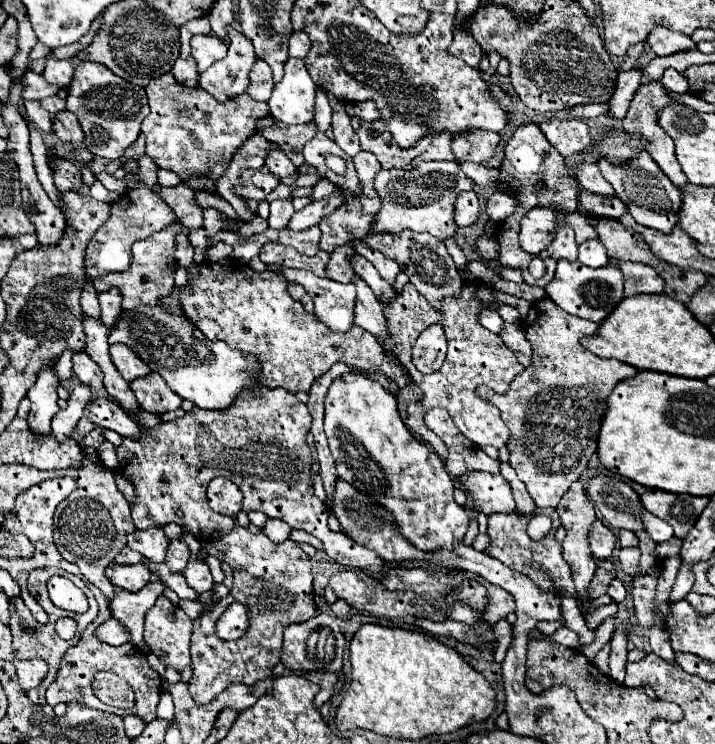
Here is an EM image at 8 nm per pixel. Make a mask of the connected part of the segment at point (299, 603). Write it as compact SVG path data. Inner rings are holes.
M213 478L209 488L207 488L207 498L209 498L209 506L215 512L231 516L235 520L235 528L231 534L219 538L213 542L213 546L221 552L225 552L225 562L233 568L233 576L235 576L235 584L229 592L227 598L223 598L213 612L205 612L201 618L193 620L193 636L191 636L191 662L195 666L193 670L193 678L189 680L189 690L191 696L195 698L195 702L199 704L207 704L211 702L211 698L215 698L215 694L223 692L231 682L259 682L259 678L267 678L271 676L273 666L279 662L279 654L281 654L281 646L283 646L283 630L293 624L293 622L305 622L307 618L315 616L317 610L315 606L311 606L311 586L313 586L313 576L311 576L311 564L309 564L309 556L301 550L301 546L293 540L285 540L285 542L273 542L269 540L265 534L251 534L247 528L241 528L237 523L237 511L241 511L243 496L239 492L239 488L235 484L231 484L227 478ZM231 602L243 602L251 608L251 630L235 642L225 642L215 634L215 622L221 616L221 606L227 606Z

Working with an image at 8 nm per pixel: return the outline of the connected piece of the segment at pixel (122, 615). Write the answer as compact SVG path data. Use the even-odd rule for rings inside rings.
M161 580L149 582L143 590L135 592L135 594L127 594L125 590L117 592L111 608L113 608L113 616L129 628L131 632L131 642L135 646L143 646L143 622L145 622L145 614L147 610L155 604L155 600L163 594L165 584Z

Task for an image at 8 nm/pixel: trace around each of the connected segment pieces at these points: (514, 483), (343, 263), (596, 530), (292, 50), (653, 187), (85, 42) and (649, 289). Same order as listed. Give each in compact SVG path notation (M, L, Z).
M507 462L501 464L501 476L505 476L505 480L509 482L509 486L511 486L511 490L513 490L513 498L515 498L515 502L517 502L517 510L519 510L521 514L531 512L531 510L535 508L535 502L531 502L531 496L527 494L523 482L519 480L519 476L515 474L515 470L513 470Z
M345 244L339 250L333 250L331 260L325 266L325 276L335 282L349 282L351 274L355 274L349 264L349 258L353 254L355 254L355 250L351 250L351 244Z
M597 520L593 526L591 526L591 532L589 532L589 544L591 544L591 554L597 558L597 560L607 560L615 548L615 534L609 526L605 526L601 520Z
M303 32L291 34L291 38L289 38L289 56L291 58L305 58L309 48L311 48L311 42L309 42L307 34L303 34Z
M647 152L627 160L625 170L621 166L611 164L607 158L599 158L597 164L601 168L603 178L611 182L615 194L627 204L629 214L635 218L635 222L661 232L673 230L673 226L679 222L679 212L681 212L681 190L671 184L671 180L661 172L657 162Z
M101 16L93 22L91 32L89 32L87 36L83 36L79 42L75 42L75 44L71 44L71 46L61 46L61 48L55 48L55 50L53 50L53 56L55 56L55 58L71 58L71 56L75 56L79 50L83 50L85 46L89 46L89 44L91 44L91 38L95 36L95 30L99 28L99 20L101 20Z
M609 260L611 266L619 268L625 276L625 296L635 296L635 294L661 294L663 290L663 278L653 272L645 264L633 264L633 262L619 262L619 260Z

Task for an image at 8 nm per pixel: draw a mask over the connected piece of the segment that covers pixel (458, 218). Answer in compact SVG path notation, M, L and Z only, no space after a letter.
M473 190L457 196L457 202L455 202L455 224L457 226L469 226L469 224L477 222L479 212L481 212L479 200Z

